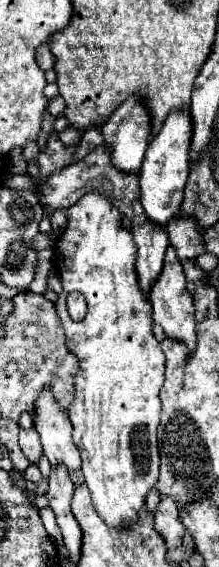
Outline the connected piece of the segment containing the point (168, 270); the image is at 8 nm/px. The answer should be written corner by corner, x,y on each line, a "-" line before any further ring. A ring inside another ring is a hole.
168,248
168,252
166,252
162,276
160,276
158,282
152,286
150,304
152,304
152,312
154,312
154,324
160,324
160,326
162,326
164,336
182,342
188,350
194,350
194,348
196,348
194,302
192,302
192,294
190,294
188,288
186,288
184,268
182,268
182,264
180,264
180,260
176,258
176,252
174,252
172,248

